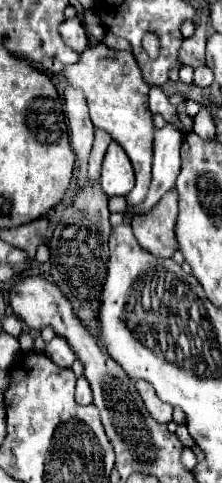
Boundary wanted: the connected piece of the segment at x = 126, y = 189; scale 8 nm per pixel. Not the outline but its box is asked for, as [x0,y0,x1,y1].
[100,141,134,197]

